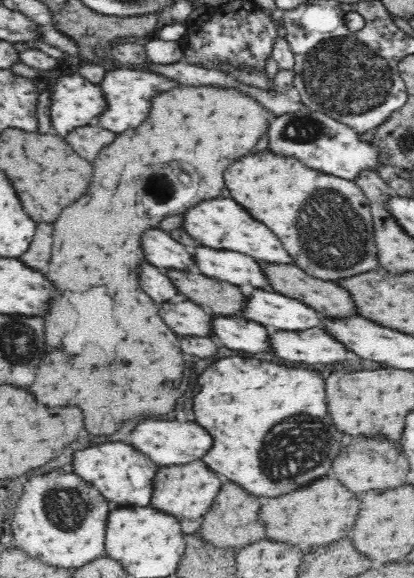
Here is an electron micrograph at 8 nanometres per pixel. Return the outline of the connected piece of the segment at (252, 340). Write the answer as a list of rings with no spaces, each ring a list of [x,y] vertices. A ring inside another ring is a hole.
[[[220,317],[216,319],[216,335],[226,343],[230,349],[240,349],[248,353],[266,353],[270,351],[270,333],[264,325],[246,321],[246,319],[234,319],[234,317]]]

